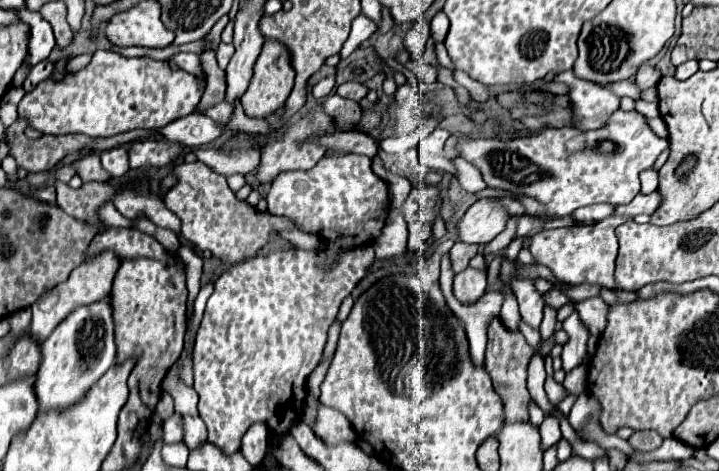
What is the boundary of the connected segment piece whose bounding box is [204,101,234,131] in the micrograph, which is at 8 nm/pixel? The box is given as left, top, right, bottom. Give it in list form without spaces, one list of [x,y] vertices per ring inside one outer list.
[[[218,103],[218,105],[214,105],[214,107],[210,107],[204,115],[208,115],[208,117],[212,117],[218,125],[220,125],[220,129],[224,131],[226,127],[228,127],[228,123],[230,123],[230,119],[232,119],[232,115],[234,115],[234,111],[232,111],[232,107],[228,105],[228,103]]]

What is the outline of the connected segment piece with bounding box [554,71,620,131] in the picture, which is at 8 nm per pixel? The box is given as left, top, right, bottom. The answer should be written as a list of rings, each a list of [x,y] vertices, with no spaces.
[[[572,71],[558,73],[554,81],[564,83],[570,89],[568,97],[572,101],[574,117],[578,117],[578,125],[572,125],[574,129],[590,131],[602,127],[610,113],[616,111],[620,105],[620,99],[608,87],[582,81]]]

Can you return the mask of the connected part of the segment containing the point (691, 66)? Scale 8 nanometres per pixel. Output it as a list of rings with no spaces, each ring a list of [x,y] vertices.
[[[690,60],[686,63],[678,66],[675,71],[675,78],[678,80],[686,80],[689,77],[691,77],[696,71],[698,71],[698,61],[696,60]]]

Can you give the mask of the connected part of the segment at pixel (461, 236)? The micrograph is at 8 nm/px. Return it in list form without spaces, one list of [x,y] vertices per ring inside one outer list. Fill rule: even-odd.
[[[490,199],[476,201],[458,221],[454,235],[456,241],[468,245],[488,245],[506,225],[508,211]]]

